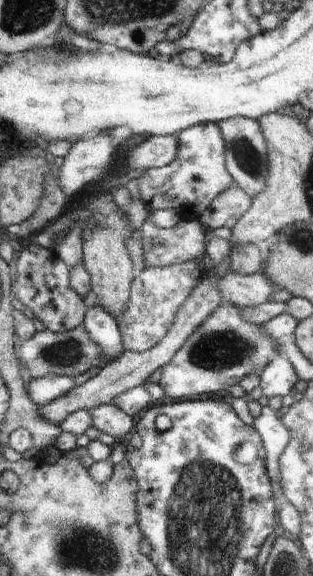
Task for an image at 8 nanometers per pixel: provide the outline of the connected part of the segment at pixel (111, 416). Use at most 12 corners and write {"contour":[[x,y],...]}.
{"contour":[[113,403],[89,412],[93,426],[118,441],[134,432],[132,418]]}

